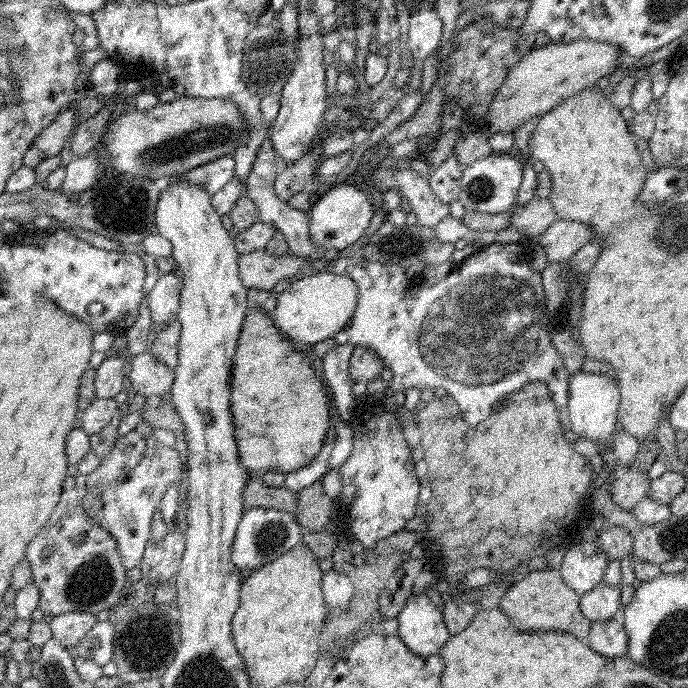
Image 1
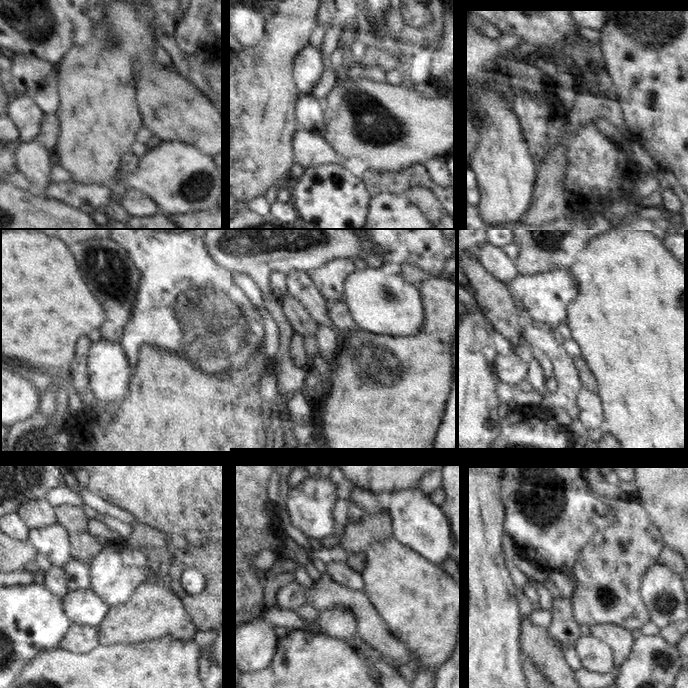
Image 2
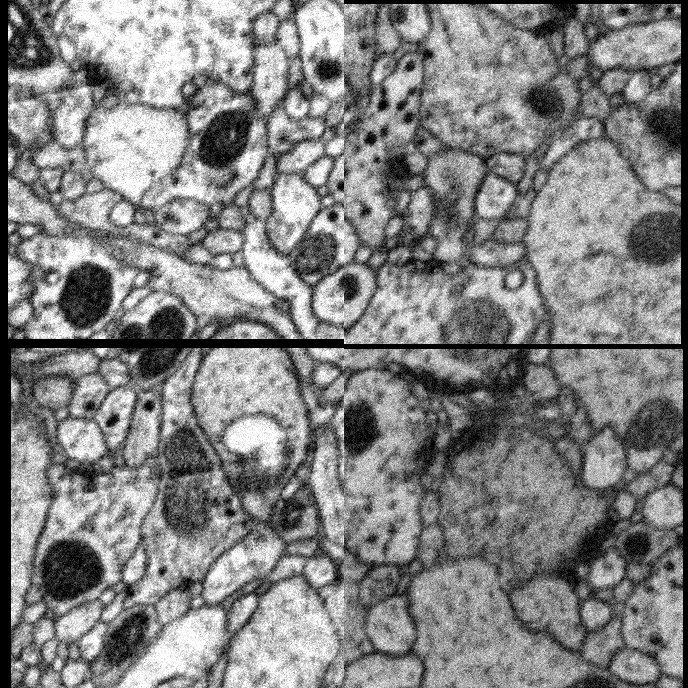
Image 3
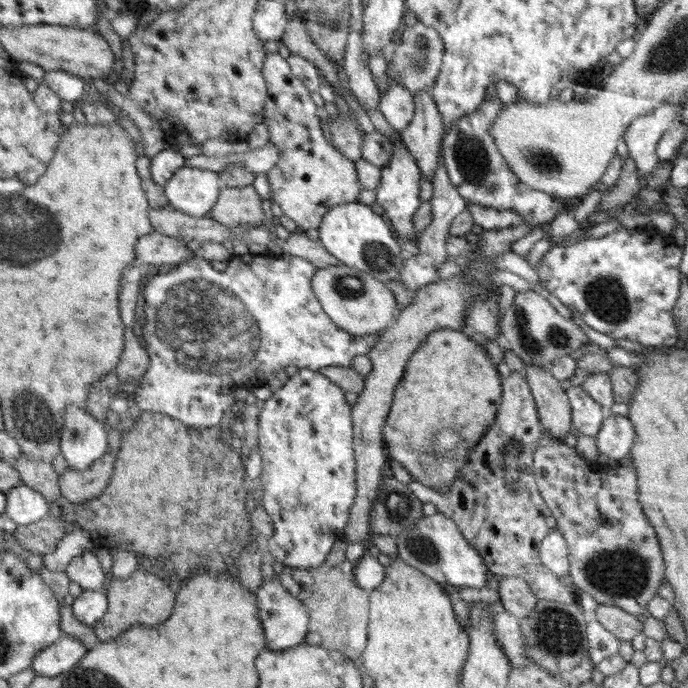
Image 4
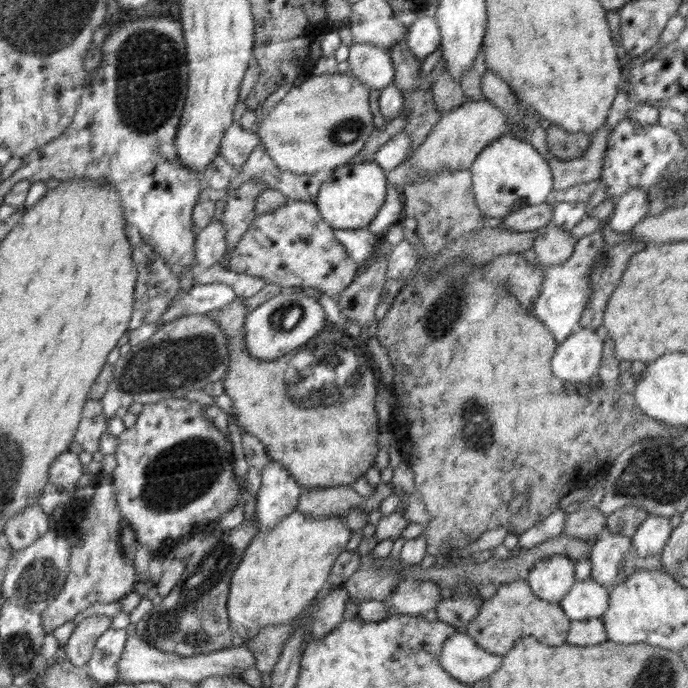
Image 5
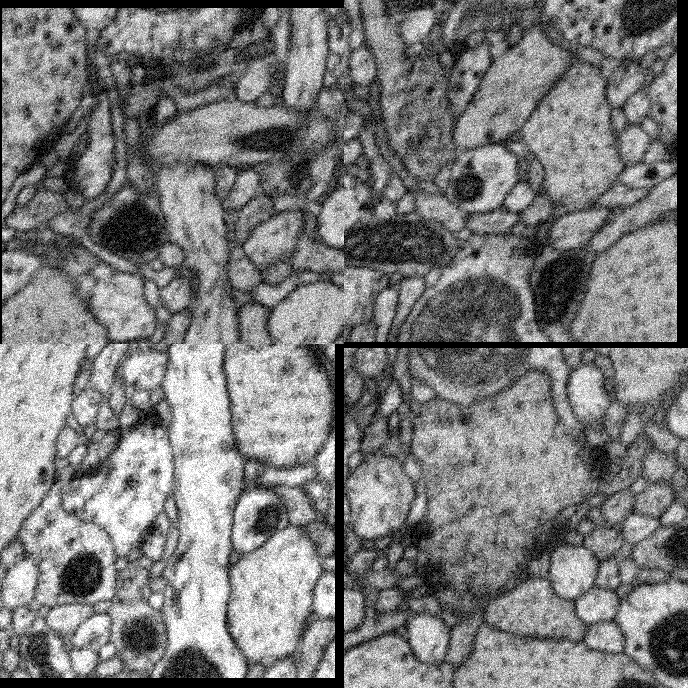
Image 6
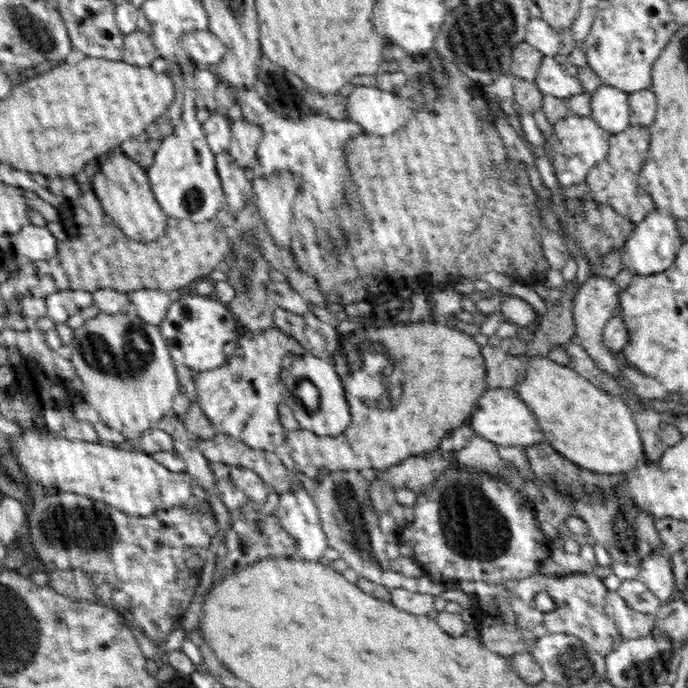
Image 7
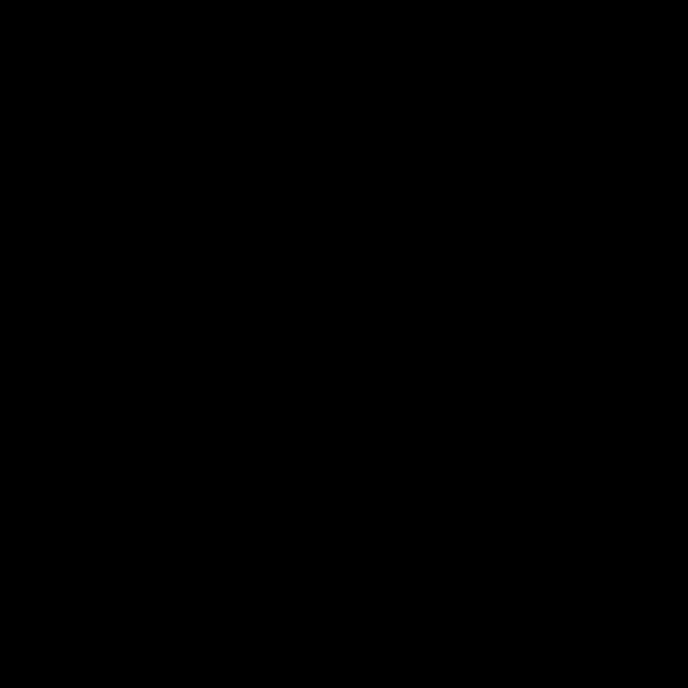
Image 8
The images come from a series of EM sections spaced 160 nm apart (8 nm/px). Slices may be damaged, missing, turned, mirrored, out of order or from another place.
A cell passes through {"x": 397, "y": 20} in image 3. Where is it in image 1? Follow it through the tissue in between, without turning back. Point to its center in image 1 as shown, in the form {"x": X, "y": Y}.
{"x": 425, "y": 27}

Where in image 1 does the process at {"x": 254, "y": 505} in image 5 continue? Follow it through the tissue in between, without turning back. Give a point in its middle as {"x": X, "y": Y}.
{"x": 264, "y": 534}

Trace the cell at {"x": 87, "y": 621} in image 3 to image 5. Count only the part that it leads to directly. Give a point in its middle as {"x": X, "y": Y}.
{"x": 79, "y": 649}

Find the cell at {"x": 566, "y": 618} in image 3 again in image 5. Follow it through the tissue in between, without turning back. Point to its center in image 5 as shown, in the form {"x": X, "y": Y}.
{"x": 514, "y": 613}

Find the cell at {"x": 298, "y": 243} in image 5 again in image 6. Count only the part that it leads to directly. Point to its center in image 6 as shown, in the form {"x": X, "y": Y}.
{"x": 275, "y": 241}

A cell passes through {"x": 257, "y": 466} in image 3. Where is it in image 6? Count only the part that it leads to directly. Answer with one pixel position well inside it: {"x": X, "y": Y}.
{"x": 283, "y": 405}

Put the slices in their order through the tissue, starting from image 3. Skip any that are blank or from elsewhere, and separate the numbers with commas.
3, 4, 1, 6, 2, 7, 5

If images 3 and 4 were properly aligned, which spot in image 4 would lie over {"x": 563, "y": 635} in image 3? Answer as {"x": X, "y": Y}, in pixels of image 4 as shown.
{"x": 118, "y": 630}

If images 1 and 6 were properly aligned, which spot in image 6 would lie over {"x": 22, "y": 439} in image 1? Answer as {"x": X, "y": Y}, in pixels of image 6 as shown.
{"x": 12, "y": 428}

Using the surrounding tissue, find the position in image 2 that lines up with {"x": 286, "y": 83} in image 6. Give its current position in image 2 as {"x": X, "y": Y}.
{"x": 397, "y": 74}

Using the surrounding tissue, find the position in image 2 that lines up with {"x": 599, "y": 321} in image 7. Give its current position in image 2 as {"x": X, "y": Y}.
{"x": 316, "y": 605}

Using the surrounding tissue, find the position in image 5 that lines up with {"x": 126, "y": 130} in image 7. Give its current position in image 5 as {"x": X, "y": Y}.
{"x": 549, "y": 118}

